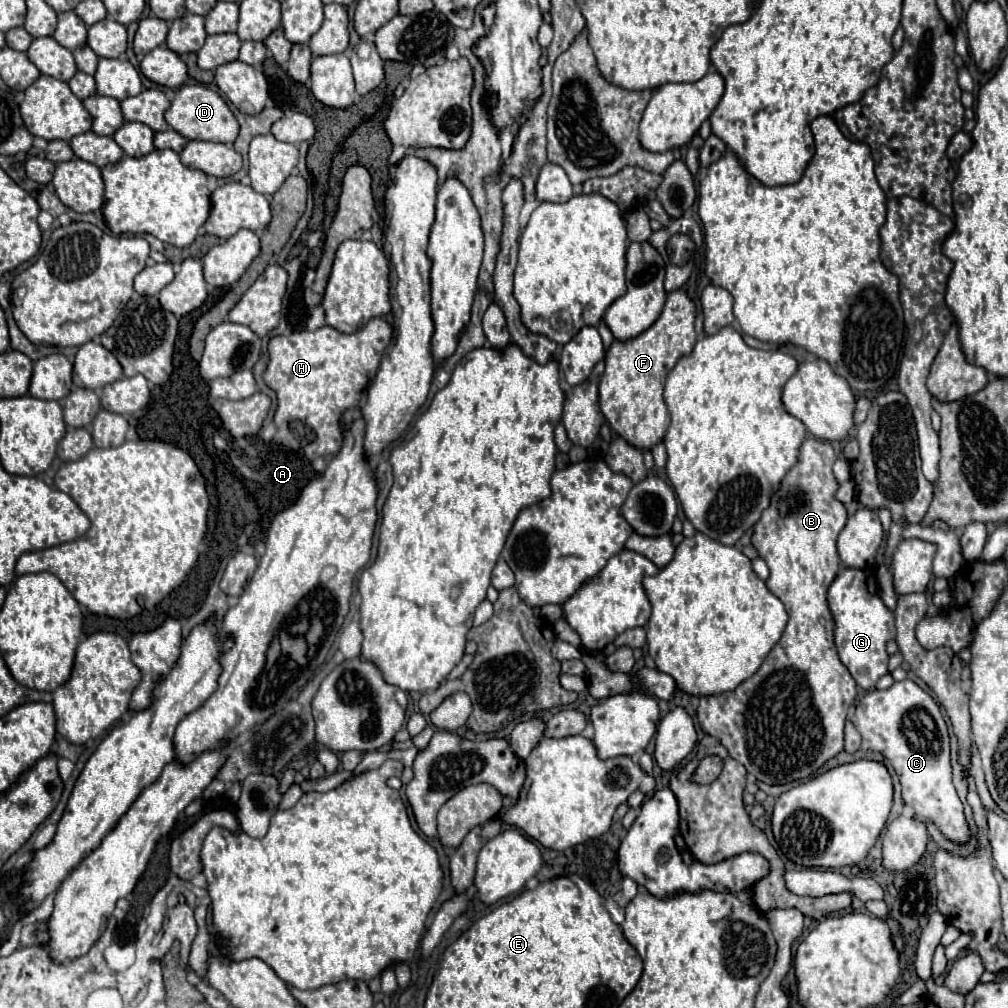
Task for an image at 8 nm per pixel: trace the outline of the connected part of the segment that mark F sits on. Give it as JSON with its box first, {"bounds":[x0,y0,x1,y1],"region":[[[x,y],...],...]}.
{"bounds":[600,291,696,451],"region":[[[672,291],[668,293],[662,315],[650,329],[630,341],[614,341],[606,353],[606,371],[600,381],[600,411],[618,437],[642,451],[660,443],[668,431],[670,415],[662,399],[662,389],[668,371],[696,343],[694,319],[694,303],[688,295],[684,291]]]}

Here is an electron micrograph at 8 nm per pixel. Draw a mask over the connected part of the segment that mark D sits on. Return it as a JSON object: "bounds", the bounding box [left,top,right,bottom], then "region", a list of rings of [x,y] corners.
{"bounds":[164,84,240,143],"region":[[[204,84],[182,85],[176,91],[176,97],[172,101],[172,105],[168,107],[168,111],[164,113],[166,123],[178,131],[180,135],[184,135],[186,139],[198,139],[198,141],[218,141],[218,143],[234,143],[240,131],[240,125],[234,117],[234,113],[230,111],[230,107],[226,105],[226,101],[212,89]]]}

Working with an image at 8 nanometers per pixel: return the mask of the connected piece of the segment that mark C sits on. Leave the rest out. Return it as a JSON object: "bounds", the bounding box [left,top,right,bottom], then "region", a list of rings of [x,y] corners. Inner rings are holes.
{"bounds":[850,679,972,845],"region":[[[904,679],[886,691],[868,691],[850,717],[862,735],[862,749],[888,759],[902,785],[902,801],[914,807],[914,817],[932,821],[942,835],[958,845],[972,841],[972,831],[964,815],[964,805],[952,783],[950,737],[936,701],[914,681]]]}

